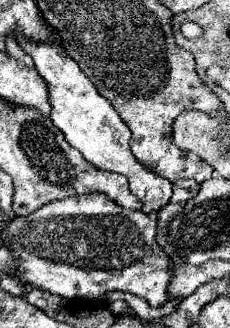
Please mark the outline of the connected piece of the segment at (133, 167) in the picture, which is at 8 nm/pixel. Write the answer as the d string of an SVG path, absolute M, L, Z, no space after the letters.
M22 43L20 45L36 63L38 73L46 79L52 103L52 123L64 133L66 141L78 149L88 163L98 169L120 173L128 179L130 191L142 201L144 213L158 213L172 197L172 183L154 171L138 163L130 151L130 131L112 105L96 91L90 79L80 71L74 59L66 55L62 47L50 47L44 43Z

